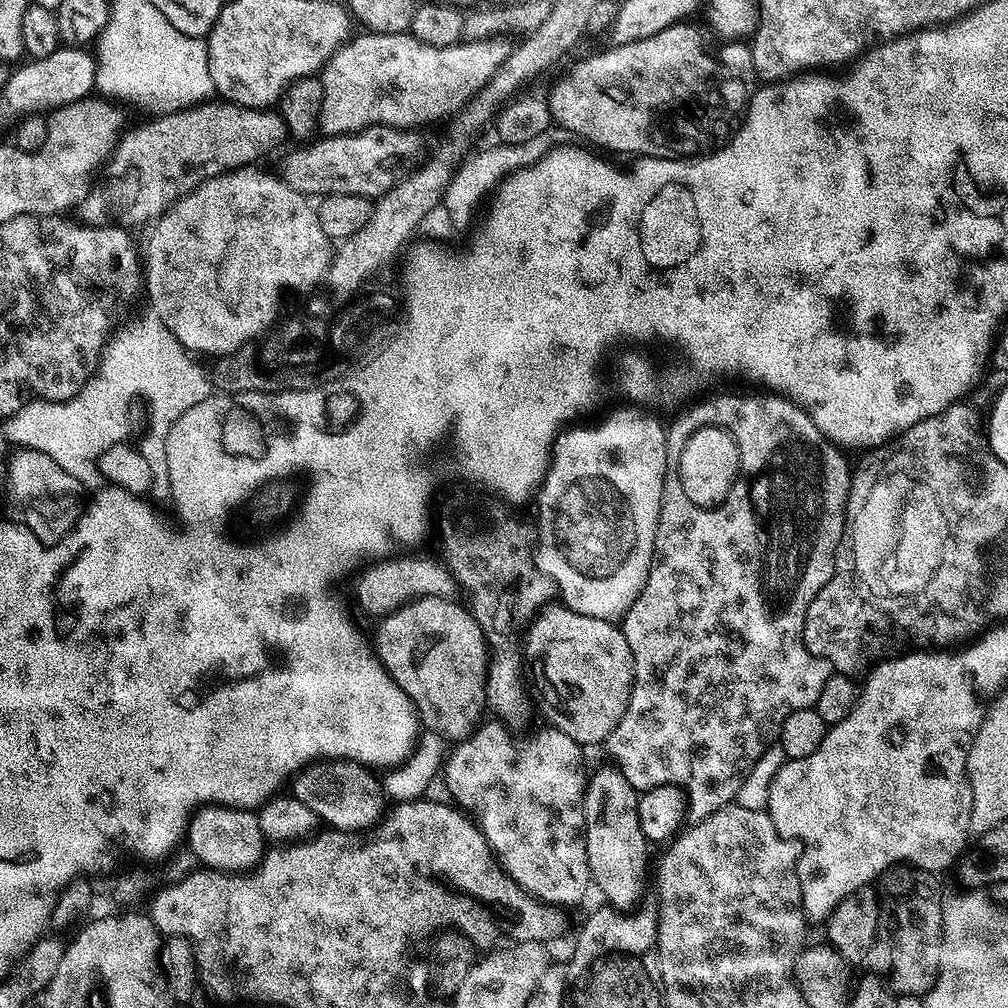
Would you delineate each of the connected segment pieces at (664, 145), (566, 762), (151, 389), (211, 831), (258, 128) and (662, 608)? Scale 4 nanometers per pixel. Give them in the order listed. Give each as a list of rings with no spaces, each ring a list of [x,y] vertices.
[[[692,22],[692,32],[700,36],[700,45],[704,52],[712,56],[712,72],[688,92],[688,96],[680,96],[677,100],[668,100],[668,104],[660,104],[656,112],[652,112],[652,124],[648,124],[648,148],[636,148],[631,153],[636,158],[657,156],[659,160],[674,160],[677,158],[695,158],[717,152],[732,141],[733,136],[744,123],[748,114],[748,103],[752,100],[754,91],[754,73],[752,70],[752,50],[744,42],[725,42],[718,32],[713,31],[707,23]]]
[[[500,718],[485,719],[483,723],[477,726],[464,740],[455,745],[456,748],[447,753],[446,759],[442,765],[442,780],[448,787],[451,803],[459,806],[474,821],[477,828],[480,829],[484,841],[492,849],[493,856],[496,857],[496,863],[503,869],[505,875],[513,880],[524,892],[527,892],[533,900],[541,905],[548,904],[580,904],[587,894],[588,888],[592,884],[592,875],[588,869],[588,859],[586,858],[586,842],[584,841],[584,789],[586,787],[586,771],[584,772],[584,752],[585,749],[570,734],[562,734],[554,727],[544,726],[541,732],[532,732],[529,736],[515,736],[507,728],[505,721]]]
[[[147,314],[141,318],[137,324],[132,325],[129,330],[124,331],[119,335],[117,333],[110,342],[108,347],[105,347],[104,355],[100,357],[100,367],[96,369],[96,375],[92,379],[86,382],[84,389],[77,394],[74,398],[69,400],[63,400],[62,402],[50,402],[49,400],[32,400],[26,406],[22,406],[22,410],[18,410],[13,416],[7,417],[3,421],[4,428],[2,428],[2,435],[8,439],[9,445],[15,446],[17,449],[29,448],[30,450],[41,452],[46,454],[58,464],[62,466],[62,470],[66,470],[66,474],[74,474],[74,478],[78,478],[82,482],[88,482],[88,479],[93,475],[97,475],[97,460],[100,455],[103,454],[108,447],[112,447],[115,444],[127,441],[128,436],[128,415],[132,412],[132,403],[141,396],[142,399],[148,403],[148,433],[144,436],[144,444],[142,444],[143,454],[149,463],[150,474],[152,475],[152,483],[154,485],[154,495],[157,498],[164,500],[168,496],[168,492],[173,491],[172,477],[170,475],[170,433],[172,431],[172,425],[178,422],[178,418],[182,418],[182,414],[186,414],[190,409],[196,407],[198,402],[202,402],[210,395],[213,395],[214,385],[210,379],[209,373],[206,368],[203,368],[200,364],[195,364],[193,357],[181,346],[178,342],[178,338],[174,338],[174,334],[170,334],[170,330],[160,321],[155,314]]]
[[[200,806],[192,812],[186,829],[186,844],[203,867],[223,872],[249,871],[260,863],[266,850],[257,813],[223,806]]]
[[[205,102],[179,112],[157,115],[156,120],[144,124],[130,136],[121,135],[120,143],[110,157],[106,172],[116,176],[108,184],[108,192],[97,191],[96,216],[100,222],[115,222],[120,226],[144,224],[155,221],[161,214],[175,204],[181,196],[194,191],[202,182],[223,172],[233,172],[236,168],[247,168],[255,165],[259,156],[267,154],[271,148],[279,146],[288,136],[288,127],[279,111],[262,108],[244,108],[241,104]]]
[[[686,512],[686,516],[688,516],[688,520],[684,520],[684,522],[688,522],[688,524],[670,524],[670,520],[660,516],[656,527],[656,544],[662,544],[664,548],[676,546],[676,550],[680,546],[680,550],[688,550],[688,556],[702,556],[704,544],[712,544],[714,572],[718,572],[716,586],[704,586],[704,574],[688,572],[680,560],[652,560],[648,577],[634,602],[634,606],[630,606],[630,610],[622,618],[624,637],[626,643],[630,645],[634,678],[632,679],[632,693],[630,694],[630,702],[626,706],[626,714],[622,714],[618,726],[614,726],[614,730],[608,736],[606,749],[608,748],[609,754],[616,759],[613,760],[615,767],[620,769],[626,782],[630,782],[630,786],[636,789],[637,793],[649,792],[652,788],[668,784],[681,789],[686,797],[687,819],[695,822],[705,820],[711,812],[716,812],[735,801],[738,790],[742,786],[746,774],[750,774],[754,762],[758,762],[758,758],[762,758],[762,754],[779,737],[782,722],[786,722],[786,718],[790,718],[790,714],[794,714],[798,710],[815,708],[818,694],[822,694],[822,686],[826,686],[826,682],[834,674],[830,662],[817,656],[811,656],[806,650],[804,619],[810,602],[814,602],[818,590],[822,590],[822,586],[826,586],[826,582],[830,582],[832,573],[836,570],[836,551],[844,536],[844,516],[836,516],[836,520],[832,520],[832,516],[828,516],[828,520],[824,520],[824,528],[808,528],[808,530],[806,528],[790,528],[790,530],[778,532],[778,540],[774,542],[774,552],[768,556],[760,574],[756,572],[758,566],[752,564],[752,558],[748,558],[748,540],[740,540],[740,536],[738,538],[728,536],[728,532],[714,532],[718,536],[706,536],[706,542],[704,542],[704,536],[684,536],[684,534],[694,532],[700,526],[700,524],[692,524],[694,512]]]

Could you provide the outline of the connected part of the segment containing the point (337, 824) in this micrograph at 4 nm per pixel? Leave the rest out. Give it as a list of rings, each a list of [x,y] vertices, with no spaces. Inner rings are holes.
[[[326,760],[312,762],[291,777],[291,795],[307,806],[314,817],[321,816],[325,825],[346,832],[367,830],[385,815],[386,797],[381,783],[371,776],[365,765],[355,760]],[[385,803],[385,804],[384,804]]]

